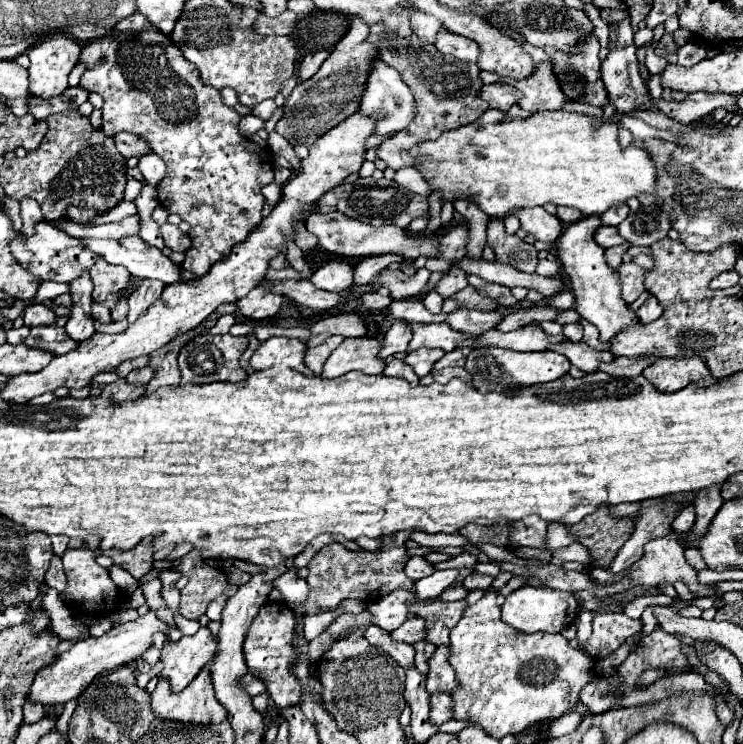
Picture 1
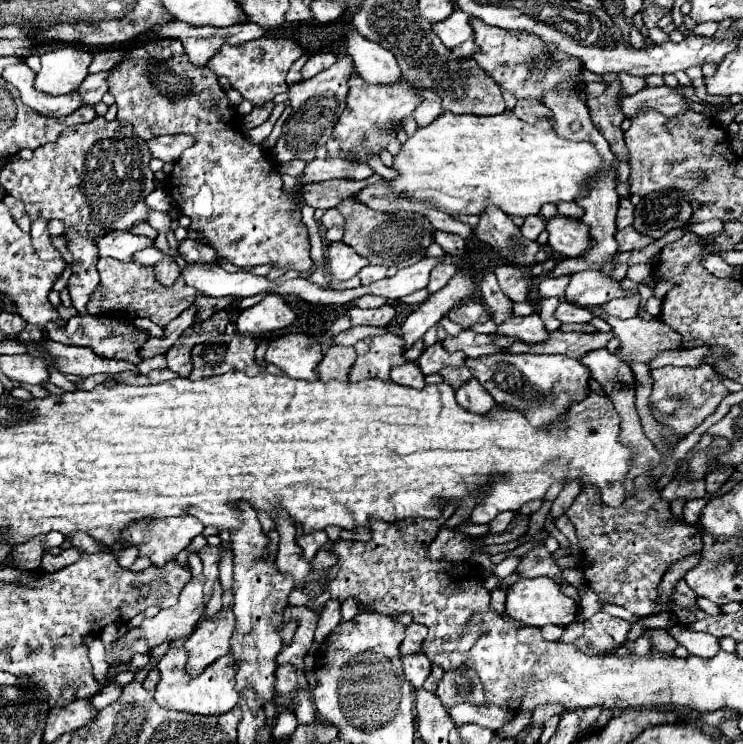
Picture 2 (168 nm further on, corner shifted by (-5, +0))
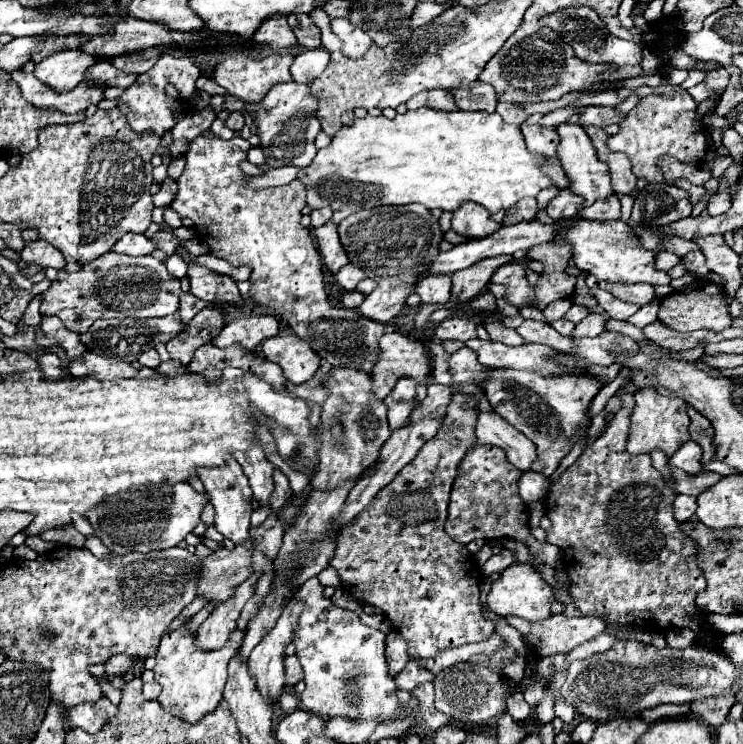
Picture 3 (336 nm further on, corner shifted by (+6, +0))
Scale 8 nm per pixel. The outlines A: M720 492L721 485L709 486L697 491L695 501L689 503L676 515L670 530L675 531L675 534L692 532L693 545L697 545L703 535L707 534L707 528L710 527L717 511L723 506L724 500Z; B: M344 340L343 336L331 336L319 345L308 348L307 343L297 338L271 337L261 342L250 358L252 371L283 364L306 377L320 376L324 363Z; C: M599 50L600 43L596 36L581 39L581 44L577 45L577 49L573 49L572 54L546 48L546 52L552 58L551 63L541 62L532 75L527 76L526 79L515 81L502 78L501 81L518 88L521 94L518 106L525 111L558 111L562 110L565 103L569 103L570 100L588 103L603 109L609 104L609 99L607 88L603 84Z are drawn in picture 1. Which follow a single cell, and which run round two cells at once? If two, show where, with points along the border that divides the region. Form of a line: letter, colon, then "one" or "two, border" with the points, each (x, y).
A: two, border (692, 503), (695, 512), (695, 522), (691, 528), (692, 531)
B: two, border (308, 348), (304, 353), (303, 361), (314, 375)
C: two, border (551, 63), (551, 70), (561, 90), (570, 99)

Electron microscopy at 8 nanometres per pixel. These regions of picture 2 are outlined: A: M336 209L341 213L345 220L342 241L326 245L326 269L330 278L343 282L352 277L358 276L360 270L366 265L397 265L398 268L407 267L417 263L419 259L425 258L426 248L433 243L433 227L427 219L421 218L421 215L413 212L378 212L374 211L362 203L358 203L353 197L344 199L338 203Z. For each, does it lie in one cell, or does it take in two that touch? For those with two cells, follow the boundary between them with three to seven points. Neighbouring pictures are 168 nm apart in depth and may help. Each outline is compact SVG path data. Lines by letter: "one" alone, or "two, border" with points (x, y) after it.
A: two, border (342, 242), (351, 246), (369, 263)

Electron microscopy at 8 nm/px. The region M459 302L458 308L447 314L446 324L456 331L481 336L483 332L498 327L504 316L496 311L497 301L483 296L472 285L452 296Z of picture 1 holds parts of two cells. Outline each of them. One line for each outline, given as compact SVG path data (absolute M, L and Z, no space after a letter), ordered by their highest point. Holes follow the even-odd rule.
M467 285L467 287L455 293L452 298L459 302L458 308L460 309L465 308L482 312L491 312L496 311L496 307L498 307L497 301L483 296L483 294L478 292L472 285Z
M457 308L447 314L446 319L447 326L456 331L481 336L483 332L492 331L498 327L504 316L499 311L482 312Z

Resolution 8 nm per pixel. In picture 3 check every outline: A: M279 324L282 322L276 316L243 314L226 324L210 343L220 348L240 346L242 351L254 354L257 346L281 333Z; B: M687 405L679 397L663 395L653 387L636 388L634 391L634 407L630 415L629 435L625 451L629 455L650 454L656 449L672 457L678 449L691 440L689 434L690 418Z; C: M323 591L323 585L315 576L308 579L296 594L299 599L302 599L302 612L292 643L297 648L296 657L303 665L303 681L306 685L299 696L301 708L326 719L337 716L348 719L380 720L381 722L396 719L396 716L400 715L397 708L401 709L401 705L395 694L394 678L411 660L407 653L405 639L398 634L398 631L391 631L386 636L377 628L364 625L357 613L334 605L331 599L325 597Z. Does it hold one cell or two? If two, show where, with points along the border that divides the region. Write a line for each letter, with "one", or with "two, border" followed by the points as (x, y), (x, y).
A: one
B: one
C: two, border (386, 636), (384, 638), (384, 657), (387, 673), (393, 678)

